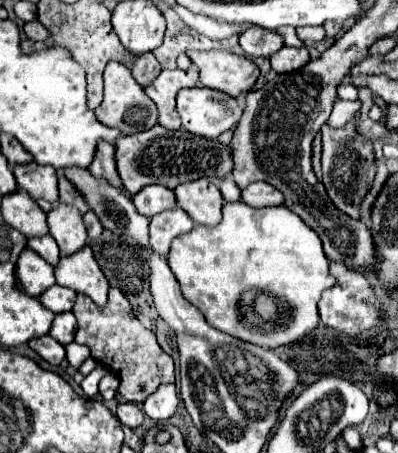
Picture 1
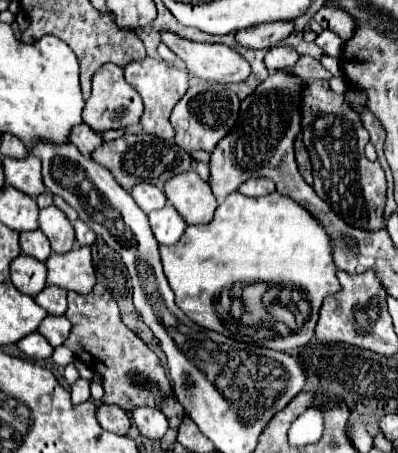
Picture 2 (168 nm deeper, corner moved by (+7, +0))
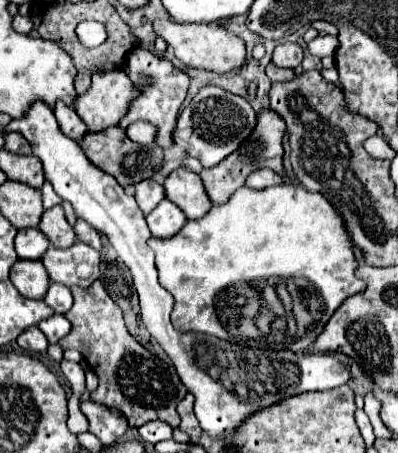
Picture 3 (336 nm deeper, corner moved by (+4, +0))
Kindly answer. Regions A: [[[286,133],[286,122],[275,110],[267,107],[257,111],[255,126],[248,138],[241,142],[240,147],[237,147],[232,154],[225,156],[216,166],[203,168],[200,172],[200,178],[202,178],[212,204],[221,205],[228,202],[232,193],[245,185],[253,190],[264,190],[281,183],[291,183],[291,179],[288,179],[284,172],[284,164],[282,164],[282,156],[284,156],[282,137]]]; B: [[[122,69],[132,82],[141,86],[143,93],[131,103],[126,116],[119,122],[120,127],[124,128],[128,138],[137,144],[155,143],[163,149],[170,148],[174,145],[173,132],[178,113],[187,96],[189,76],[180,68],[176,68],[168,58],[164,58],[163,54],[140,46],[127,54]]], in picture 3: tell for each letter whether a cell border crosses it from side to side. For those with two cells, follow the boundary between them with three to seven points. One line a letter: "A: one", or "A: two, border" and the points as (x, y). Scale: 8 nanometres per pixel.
A: two, border (283, 182), (272, 169), (264, 167), (252, 171), (245, 178), (245, 184)
B: two, border (125, 129), (134, 121), (145, 120), (156, 130), (155, 142)

